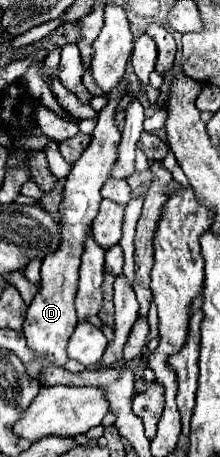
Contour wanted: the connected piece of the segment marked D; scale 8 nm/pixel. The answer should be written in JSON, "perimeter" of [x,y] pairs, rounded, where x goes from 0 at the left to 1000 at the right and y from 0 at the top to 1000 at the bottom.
{"perimeter":[[[545,175],[527,193],[500,197],[482,210],[491,223],[482,232],[445,245],[445,271],[418,289],[418,306],[400,324],[373,333],[373,341],[336,354],[300,407],[291,407],[291,438],[273,446],[273,468],[282,468],[282,534],[273,543],[209,560],[191,569],[191,613],[182,613],[182,635],[155,648],[155,656],[127,670],[127,691],[109,705],[109,731],[127,740],[136,766],[164,775],[164,788],[118,801],[118,814],[136,832],[182,827],[182,805],[209,805],[227,796],[245,801],[291,801],[309,792],[300,779],[300,753],[309,735],[336,726],[355,709],[345,674],[336,674],[336,652],[355,635],[355,586],[364,586],[364,560],[382,543],[382,525],[400,516],[400,495],[418,490],[427,473],[445,468],[445,451],[464,442],[455,411],[473,398],[500,389],[500,368],[518,363],[527,337],[536,337],[536,311],[545,311],[545,284],[518,271],[518,254],[536,245],[536,228],[555,210],[582,201],[582,179]]]}

